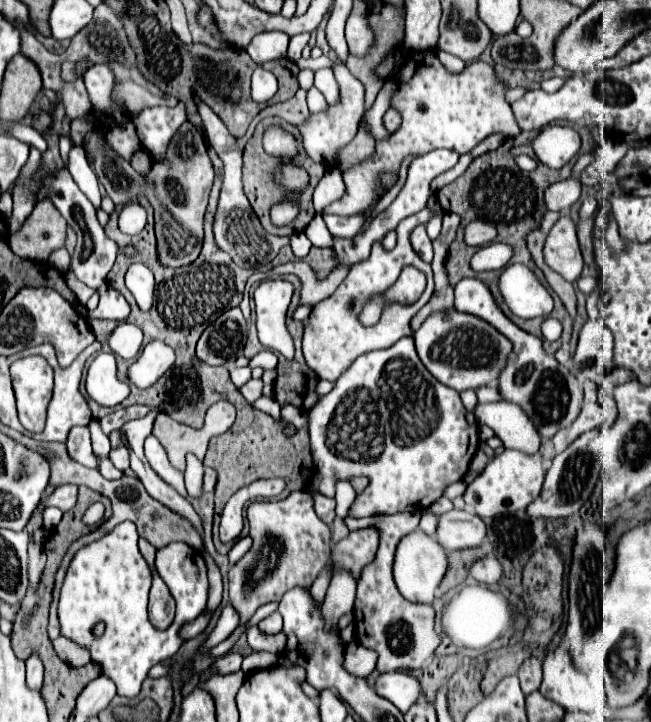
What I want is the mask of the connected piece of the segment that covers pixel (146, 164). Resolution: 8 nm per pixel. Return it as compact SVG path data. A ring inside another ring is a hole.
M138 152L134 158L132 158L132 168L138 170L140 174L146 174L150 168L152 168L152 158L150 156L144 156L144 152Z

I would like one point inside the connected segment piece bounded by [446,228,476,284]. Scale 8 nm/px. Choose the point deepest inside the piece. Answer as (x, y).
(458, 263)

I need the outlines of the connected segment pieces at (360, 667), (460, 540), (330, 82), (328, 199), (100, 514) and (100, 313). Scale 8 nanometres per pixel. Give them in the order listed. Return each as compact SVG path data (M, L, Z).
M352 640L350 644L346 644L344 666L348 672L352 672L356 676L368 676L376 670L376 660L378 660L378 654L374 650L362 648L362 644L358 644L358 640Z
M450 510L440 516L438 522L438 542L444 548L462 550L462 548L476 548L486 538L486 524L472 516L466 510Z
M328 68L318 70L316 76L314 76L314 86L326 96L328 104L338 104L340 102L340 88L338 88L338 82L336 82L332 70L328 70Z
M326 172L324 178L318 182L316 190L314 190L314 208L320 214L326 206L330 206L332 202L336 202L338 198L342 198L346 192L346 184L340 172Z
M94 502L86 512L84 512L84 524L94 526L104 520L104 506L100 502Z
M102 286L98 288L100 292L100 304L94 312L90 312L90 318L102 318L102 320L118 320L124 322L130 316L130 304L126 302L126 298L116 292L110 286Z

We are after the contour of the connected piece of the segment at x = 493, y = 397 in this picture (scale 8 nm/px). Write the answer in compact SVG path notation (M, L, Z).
M484 386L484 388L478 388L476 394L478 394L478 400L480 400L482 404L484 404L484 402L498 402L498 400L504 400L504 398L500 396L500 392L498 392L496 386Z

